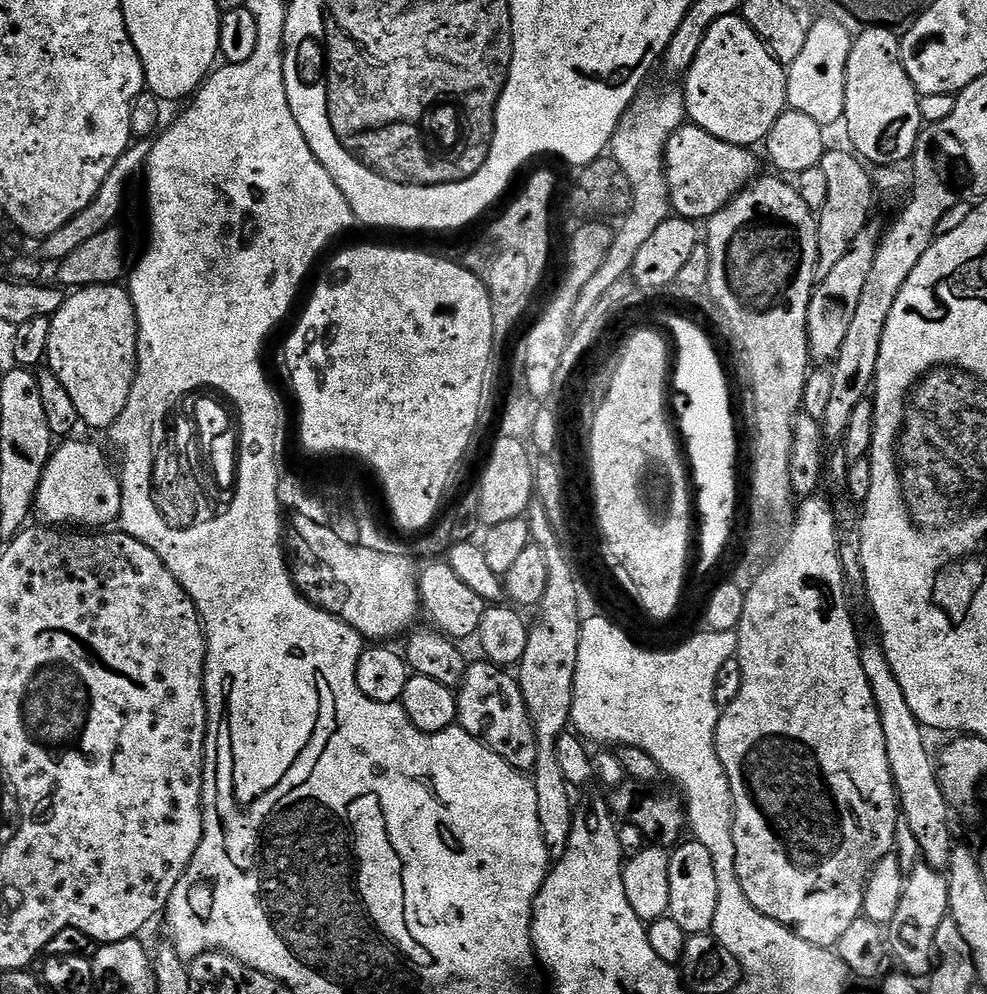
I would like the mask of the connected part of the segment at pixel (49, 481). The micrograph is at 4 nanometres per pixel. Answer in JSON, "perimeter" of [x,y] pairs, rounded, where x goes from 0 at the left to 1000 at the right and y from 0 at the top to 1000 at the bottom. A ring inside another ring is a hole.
{"perimeter":[[[69,441],[65,447],[56,452],[49,468],[45,470],[43,485],[36,494],[35,518],[42,519],[44,526],[49,529],[77,529],[82,527],[85,533],[105,533],[117,528],[122,521],[124,513],[124,493],[122,492],[122,480],[119,472],[113,472],[109,459],[97,447],[89,443],[77,443]]]}

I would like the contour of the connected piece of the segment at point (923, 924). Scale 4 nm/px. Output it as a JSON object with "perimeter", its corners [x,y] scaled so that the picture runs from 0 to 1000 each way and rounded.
{"perimeter":[[[935,867],[930,868],[924,877],[919,878],[914,907],[910,907],[910,916],[902,931],[903,937],[908,937],[910,944],[907,950],[905,947],[904,958],[905,961],[907,958],[915,977],[929,984],[945,977],[950,932],[954,932],[954,928],[961,925],[961,922],[959,880],[951,873],[944,873]]]}

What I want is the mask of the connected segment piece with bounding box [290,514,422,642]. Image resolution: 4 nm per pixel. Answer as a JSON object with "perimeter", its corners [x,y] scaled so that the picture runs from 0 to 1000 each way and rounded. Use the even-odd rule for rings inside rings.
{"perimeter":[[[303,517],[297,518],[296,521],[297,523],[294,524],[295,530],[300,531],[306,539],[311,539],[312,545],[316,547],[320,556],[332,562],[333,567],[336,567],[336,571],[340,572],[343,580],[353,591],[352,596],[347,600],[347,606],[349,606],[347,623],[360,636],[364,636],[370,645],[396,645],[393,644],[396,640],[401,640],[404,636],[406,638],[412,637],[422,627],[421,619],[427,619],[428,613],[426,611],[424,575],[417,567],[412,567],[410,563],[401,559],[385,558],[385,556],[379,554],[366,554],[365,551],[353,551],[353,547],[344,547],[344,543],[340,543],[340,539],[336,539],[336,535],[328,535],[328,531],[320,531],[320,527],[316,527],[315,522],[309,523]]]}

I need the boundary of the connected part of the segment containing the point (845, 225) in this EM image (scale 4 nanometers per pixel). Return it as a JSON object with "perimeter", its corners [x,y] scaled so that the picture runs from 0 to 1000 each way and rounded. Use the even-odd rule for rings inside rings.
{"perimeter":[[[847,149],[836,152],[831,170],[837,175],[838,194],[837,207],[829,215],[827,230],[829,231],[829,267],[832,275],[845,272],[845,267],[857,257],[857,252],[873,235],[873,231],[880,228],[879,216],[883,213],[883,197],[886,198],[886,177],[878,173],[876,162],[862,152],[854,153]]]}

